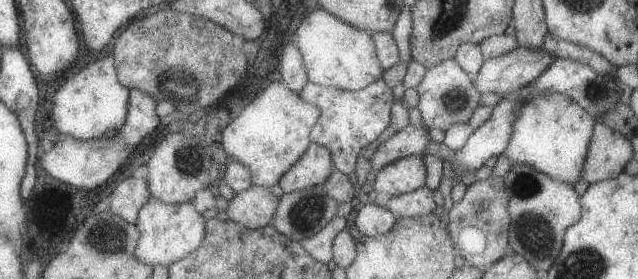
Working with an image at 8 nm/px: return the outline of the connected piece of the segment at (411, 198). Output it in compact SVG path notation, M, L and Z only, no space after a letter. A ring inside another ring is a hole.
M429 185L420 188L415 192L392 197L387 203L389 207L400 219L407 217L424 217L437 210L437 200L435 200L435 190Z

